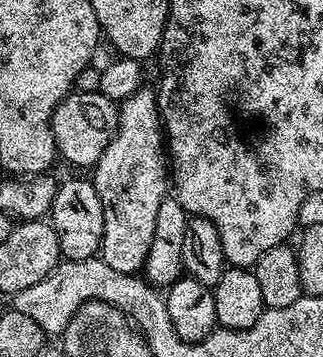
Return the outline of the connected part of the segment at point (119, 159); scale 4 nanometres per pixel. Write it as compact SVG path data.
M142 87L135 95L120 102L117 114L117 134L111 139L107 151L91 169L91 180L99 199L103 203L103 239L101 240L101 260L115 271L134 275L140 274L145 267L147 251L151 251L151 238L155 236L155 219L159 207L167 200L165 185L170 184L171 173L167 168L167 138L161 124L161 113L157 109L157 94L152 88Z

